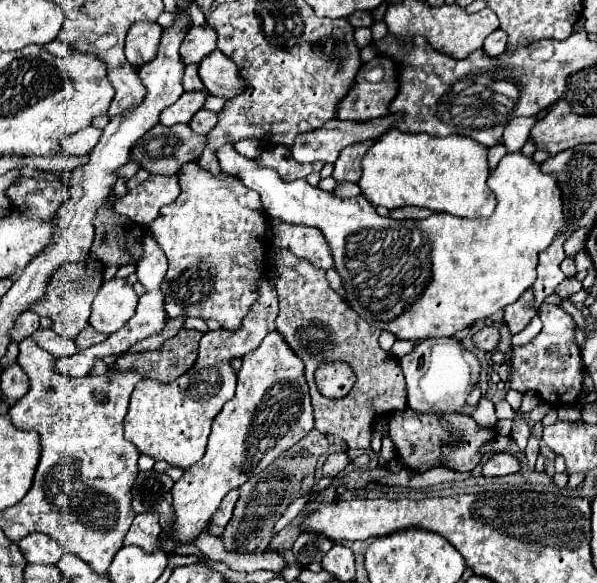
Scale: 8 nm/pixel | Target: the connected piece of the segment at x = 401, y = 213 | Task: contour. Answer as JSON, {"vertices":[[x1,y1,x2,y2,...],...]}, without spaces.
{"vertices":[[400,207,390,211,392,219,426,219,426,215,432,215,432,211,422,207]]}

